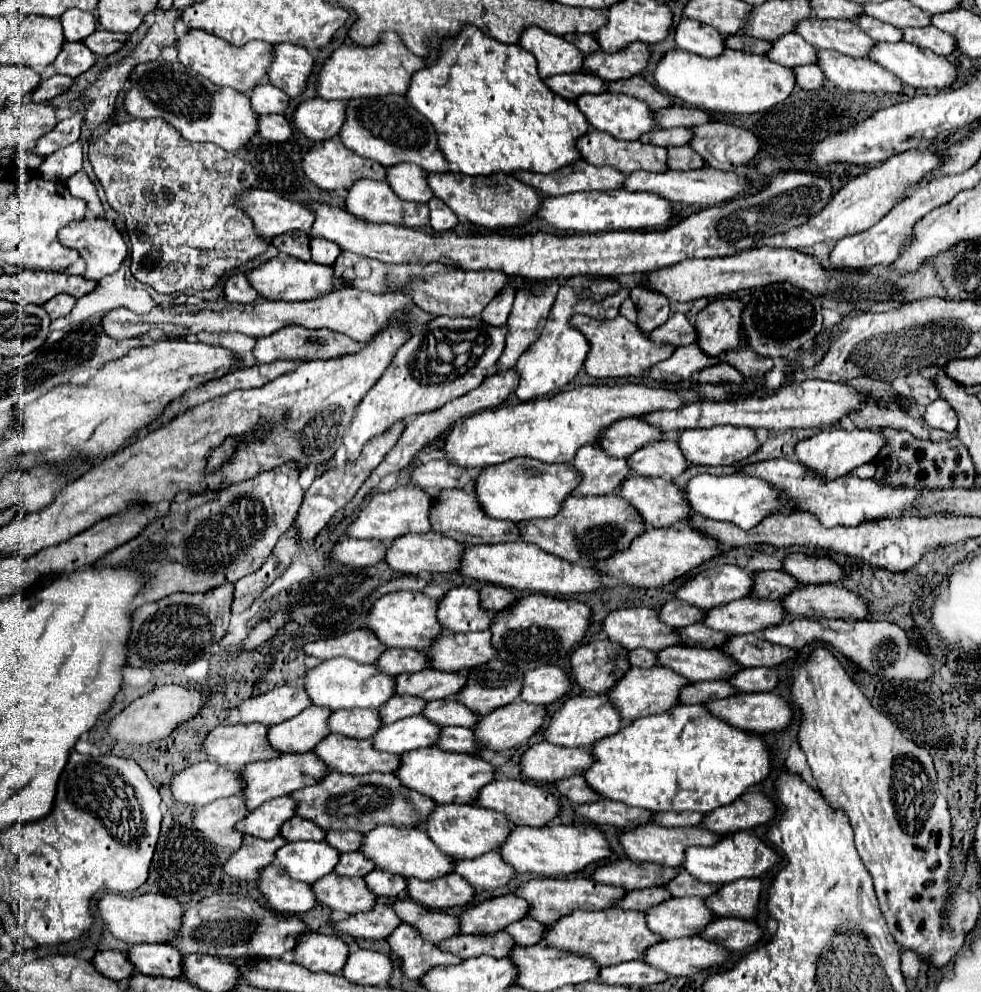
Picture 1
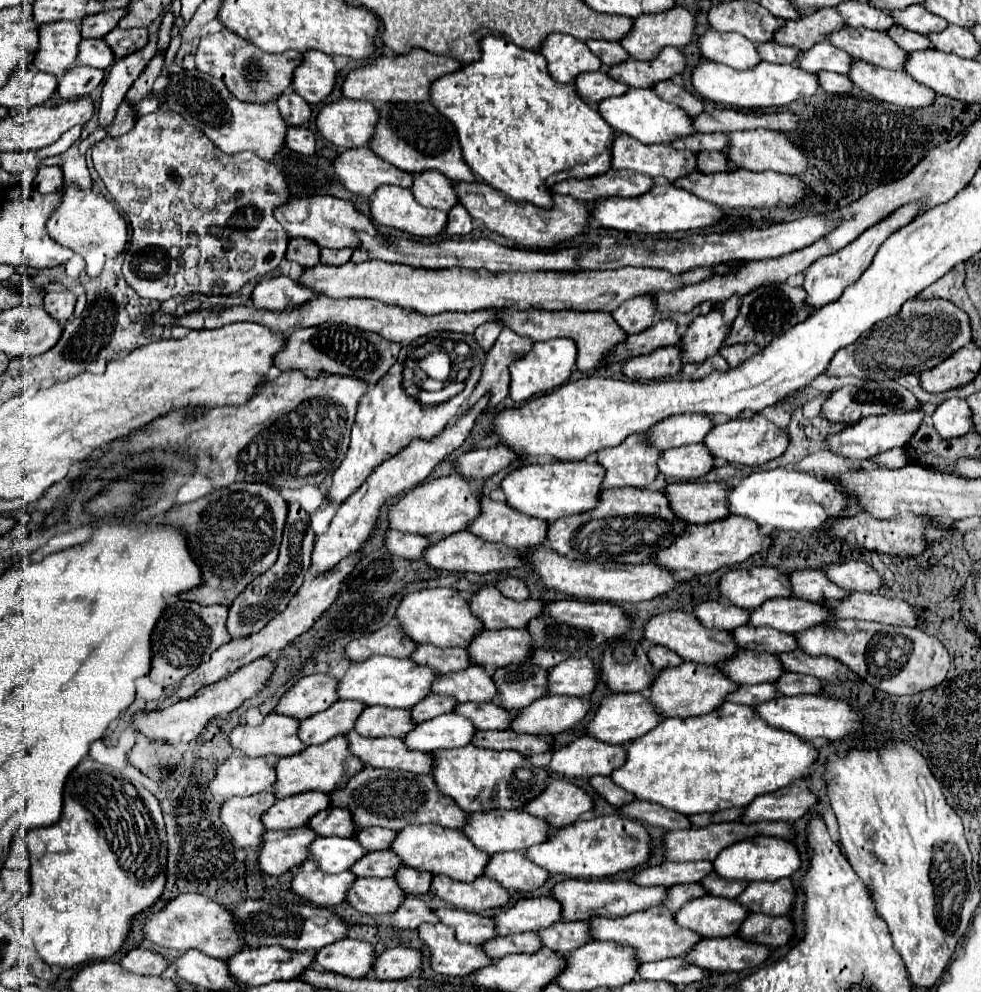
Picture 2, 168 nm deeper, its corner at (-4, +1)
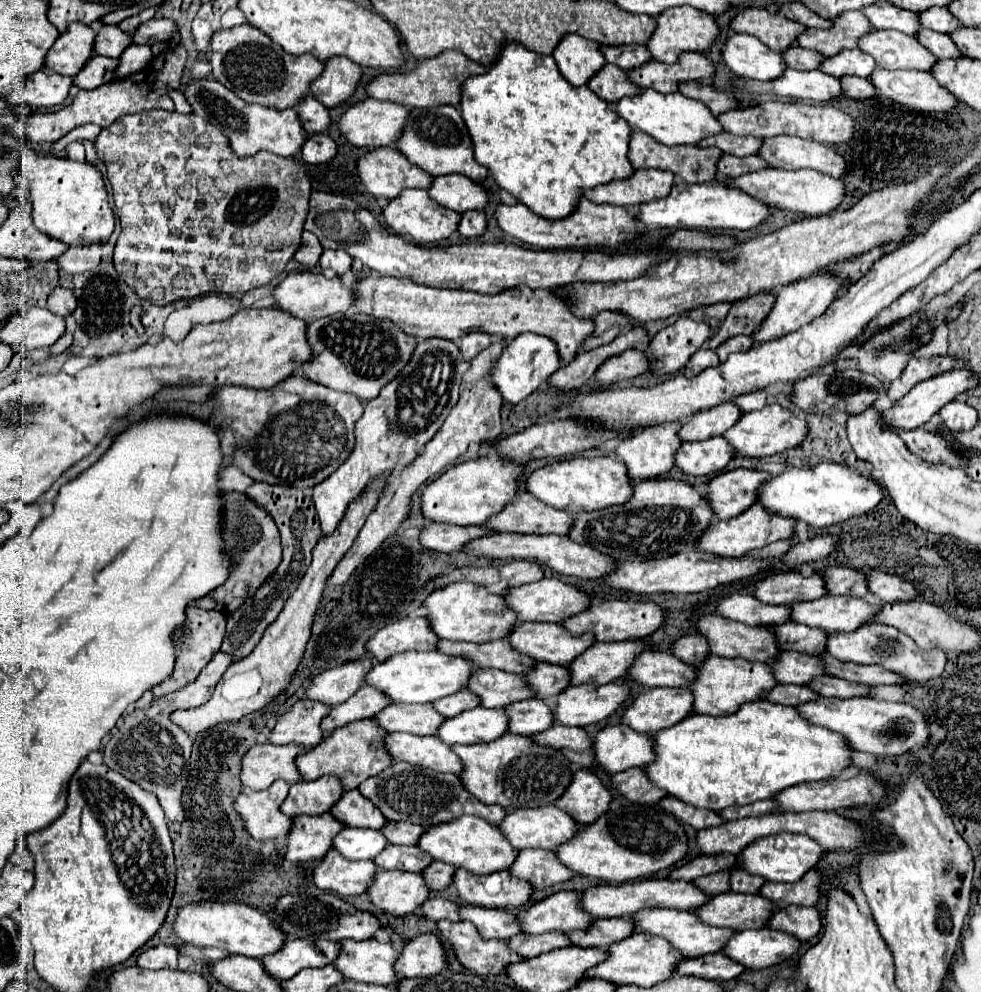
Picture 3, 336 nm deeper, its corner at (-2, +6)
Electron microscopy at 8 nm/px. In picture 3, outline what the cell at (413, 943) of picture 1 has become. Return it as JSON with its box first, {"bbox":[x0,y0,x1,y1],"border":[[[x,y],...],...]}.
{"bbox":[438,920,524,974],"border":[[[440,920],[438,928],[456,950],[458,960],[476,974],[504,974],[506,968],[524,958],[508,948],[506,940],[486,940],[472,922]]]}

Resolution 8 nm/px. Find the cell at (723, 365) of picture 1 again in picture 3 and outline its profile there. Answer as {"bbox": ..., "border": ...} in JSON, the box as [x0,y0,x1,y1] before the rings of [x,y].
{"bbox":[684,348,720,378],"border":[[[700,348],[700,350],[690,358],[690,362],[686,364],[684,376],[686,376],[686,378],[692,378],[692,376],[700,374],[702,370],[706,370],[706,368],[710,368],[710,366],[718,366],[718,364],[720,364],[720,362],[718,362],[718,356],[716,356],[714,350],[710,350],[710,348]]]}

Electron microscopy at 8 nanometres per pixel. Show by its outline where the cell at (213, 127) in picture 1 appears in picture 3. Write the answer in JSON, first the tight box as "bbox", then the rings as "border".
{"bbox":[184,78,308,156],"border":[[[206,78],[206,80],[194,80],[184,90],[186,100],[192,104],[192,112],[200,114],[208,122],[220,126],[224,134],[230,138],[230,146],[238,156],[254,156],[260,150],[274,152],[278,156],[298,156],[304,142],[308,140],[306,130],[302,128],[300,116],[296,110],[272,110],[260,104],[246,104],[236,94],[232,94],[228,88],[224,88],[220,82]]]}

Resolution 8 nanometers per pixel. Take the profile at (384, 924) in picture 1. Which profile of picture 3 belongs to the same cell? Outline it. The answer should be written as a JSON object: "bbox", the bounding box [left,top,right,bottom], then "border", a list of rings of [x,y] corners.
{"bbox":[422,898,460,922],"border":[[[430,898],[424,902],[422,906],[422,912],[432,918],[432,920],[450,920],[450,922],[460,922],[460,906],[450,902],[450,900],[444,900],[444,898]]]}

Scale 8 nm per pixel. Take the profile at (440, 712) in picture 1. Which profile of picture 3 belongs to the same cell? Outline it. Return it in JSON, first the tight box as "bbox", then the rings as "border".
{"bbox":[506,698,554,734],"border":[[[538,698],[528,702],[516,702],[516,706],[506,708],[510,716],[510,732],[514,734],[540,734],[554,726],[552,710]]]}

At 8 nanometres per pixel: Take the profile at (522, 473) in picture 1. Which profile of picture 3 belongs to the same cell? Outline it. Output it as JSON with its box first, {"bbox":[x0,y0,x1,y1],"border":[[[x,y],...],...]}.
{"bbox":[526,456,632,514],"border":[[[610,456],[572,458],[572,460],[548,464],[530,476],[526,486],[528,486],[528,492],[534,494],[544,504],[550,504],[574,514],[594,512],[608,506],[620,506],[632,498],[632,484],[628,478],[626,464]]]}

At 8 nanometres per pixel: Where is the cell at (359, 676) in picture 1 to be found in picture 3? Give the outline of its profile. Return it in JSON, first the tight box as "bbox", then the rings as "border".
{"bbox":[366,652,476,704],"border":[[[408,652],[396,654],[382,664],[376,664],[366,678],[366,684],[376,686],[394,702],[412,702],[412,704],[426,704],[434,702],[444,696],[452,696],[468,686],[468,680],[476,666],[462,656],[448,656],[442,652]]]}

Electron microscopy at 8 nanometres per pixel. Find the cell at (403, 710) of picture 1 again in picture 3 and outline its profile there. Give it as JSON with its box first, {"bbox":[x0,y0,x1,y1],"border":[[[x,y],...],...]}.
{"bbox":[434,690,480,718],"border":[[[462,690],[460,694],[436,700],[434,706],[436,706],[436,710],[440,710],[442,716],[452,718],[452,716],[458,716],[458,714],[462,714],[466,710],[472,710],[472,708],[480,706],[480,698],[470,690]]]}

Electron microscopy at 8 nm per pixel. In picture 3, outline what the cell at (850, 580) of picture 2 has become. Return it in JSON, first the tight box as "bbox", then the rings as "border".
{"bbox":[868,570,920,602],"border":[[[878,570],[868,572],[868,584],[870,584],[870,592],[876,594],[882,602],[908,602],[920,596],[920,592],[912,582]]]}

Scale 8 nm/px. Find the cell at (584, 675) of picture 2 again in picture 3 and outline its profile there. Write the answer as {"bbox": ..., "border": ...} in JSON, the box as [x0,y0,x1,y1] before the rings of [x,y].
{"bbox":[568,640,650,686],"border":[[[644,640],[624,642],[596,642],[582,656],[578,656],[568,668],[572,670],[572,686],[576,684],[608,684],[624,678],[634,660],[650,650]]]}

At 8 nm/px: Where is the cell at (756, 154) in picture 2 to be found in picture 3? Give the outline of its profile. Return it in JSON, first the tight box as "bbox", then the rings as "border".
{"bbox":[760,136,848,178],"border":[[[792,136],[766,138],[760,156],[772,168],[782,170],[812,168],[834,178],[842,178],[844,174],[848,174],[848,164],[840,154],[836,154],[832,148],[824,144],[808,142],[804,138],[792,138]]]}

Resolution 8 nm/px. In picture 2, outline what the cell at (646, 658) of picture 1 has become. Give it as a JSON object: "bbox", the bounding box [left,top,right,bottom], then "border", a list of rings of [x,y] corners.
{"bbox":[646,645,682,671],"border":[[[652,645],[652,647],[648,647],[646,653],[648,653],[652,667],[656,667],[658,671],[682,663],[682,659],[678,655],[674,655],[674,651],[670,651],[668,647],[662,647],[662,645]]]}

